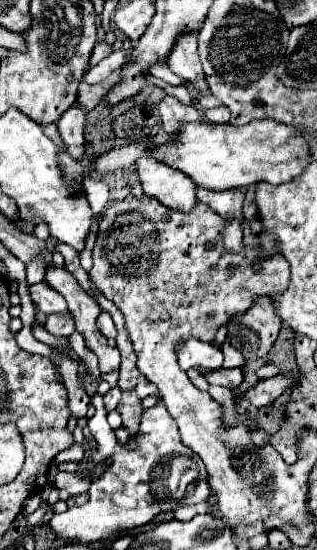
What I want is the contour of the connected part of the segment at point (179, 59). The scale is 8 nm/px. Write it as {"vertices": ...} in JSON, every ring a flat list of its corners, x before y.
{"vertices":[[182,31,182,35,178,35,178,39,174,41,174,47,170,49,166,63,178,77,190,81,200,91,208,91,204,71,198,59,198,33]]}

